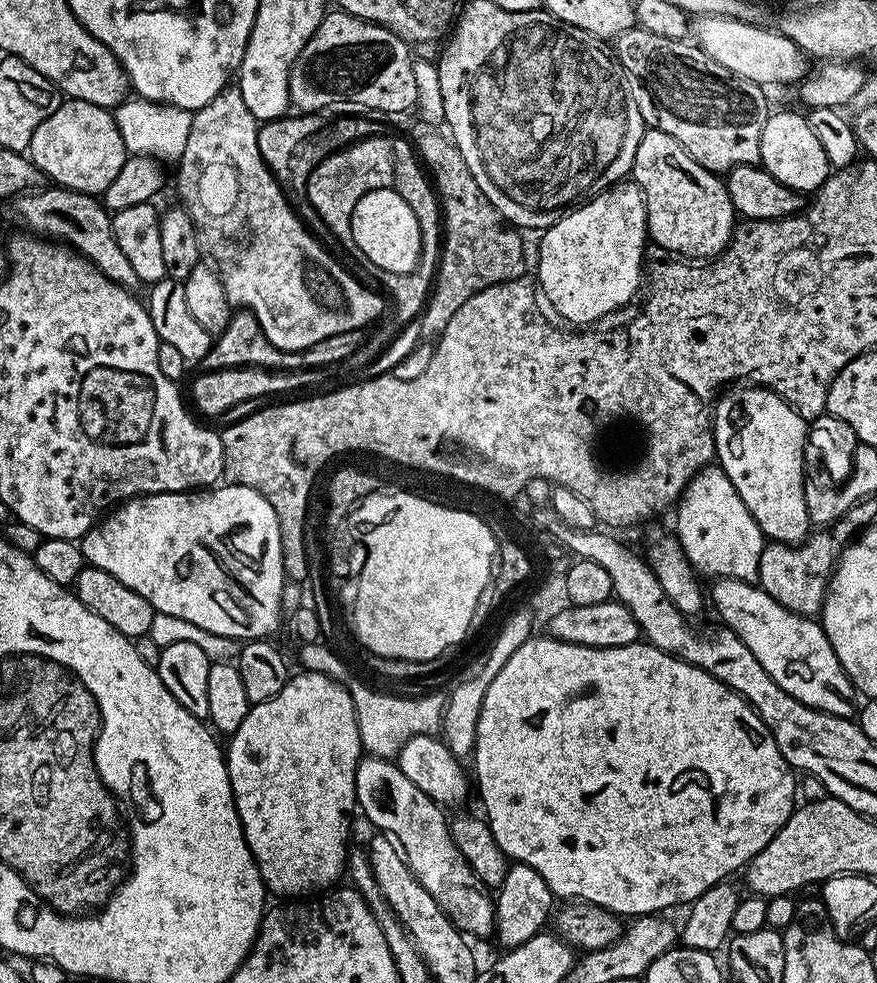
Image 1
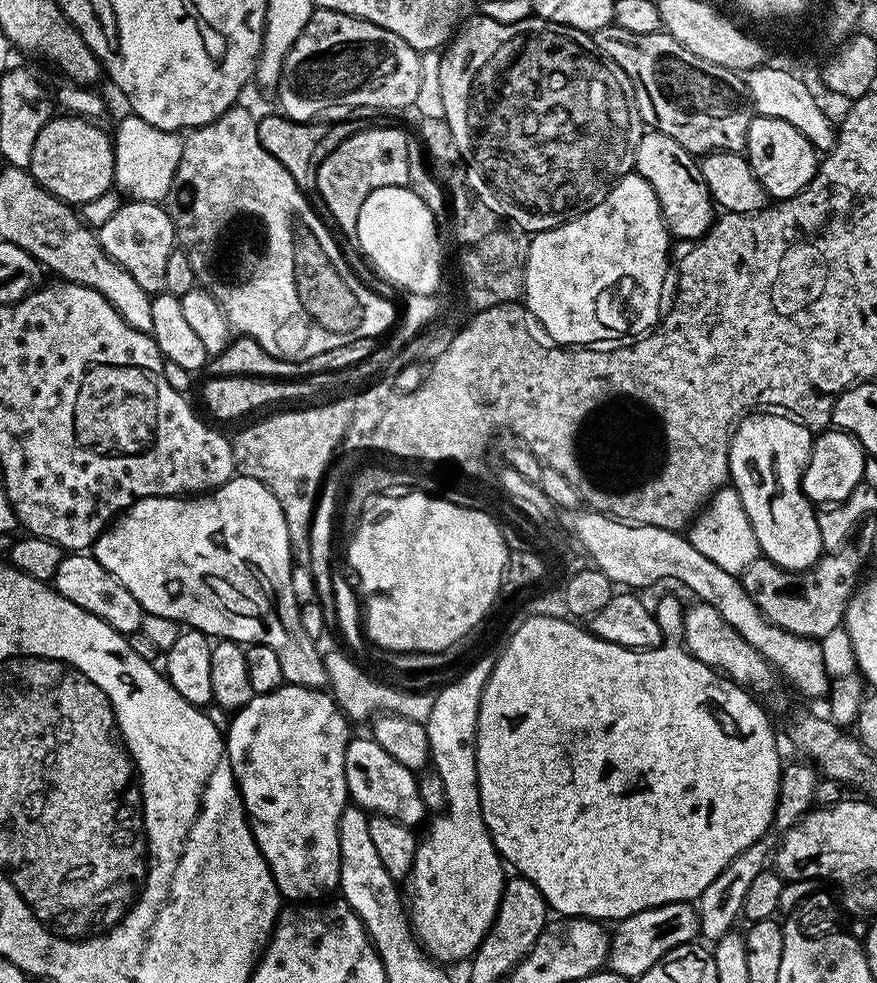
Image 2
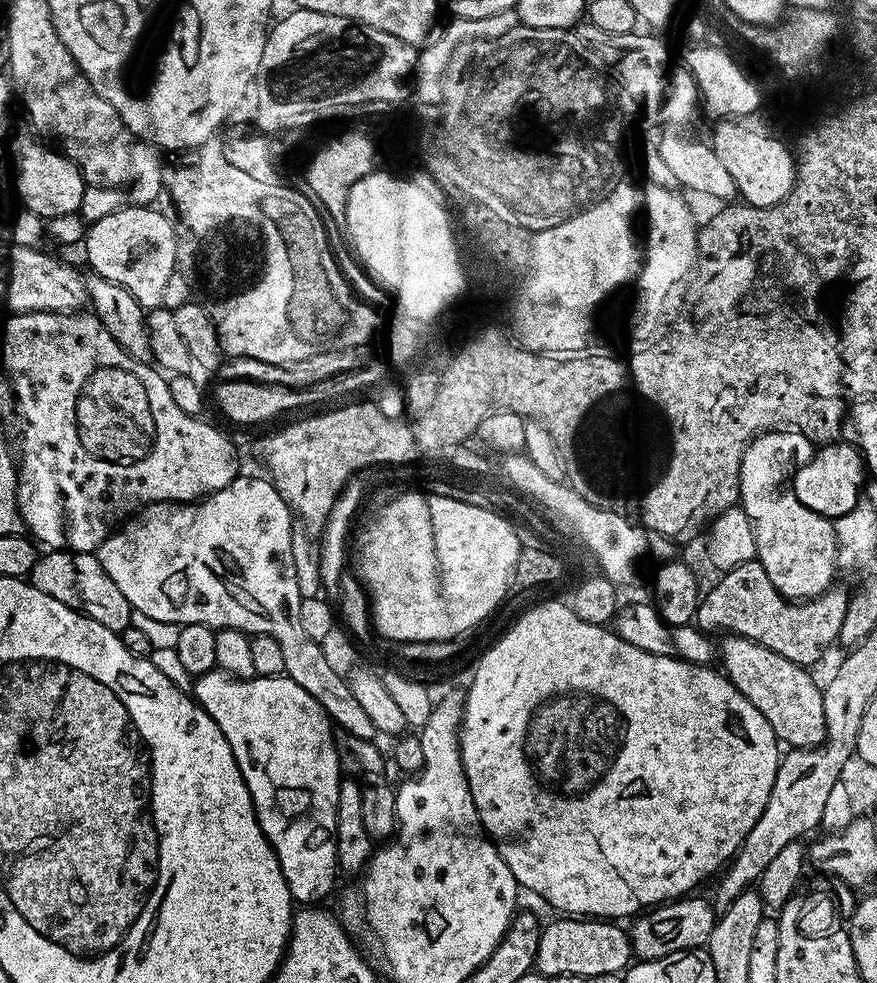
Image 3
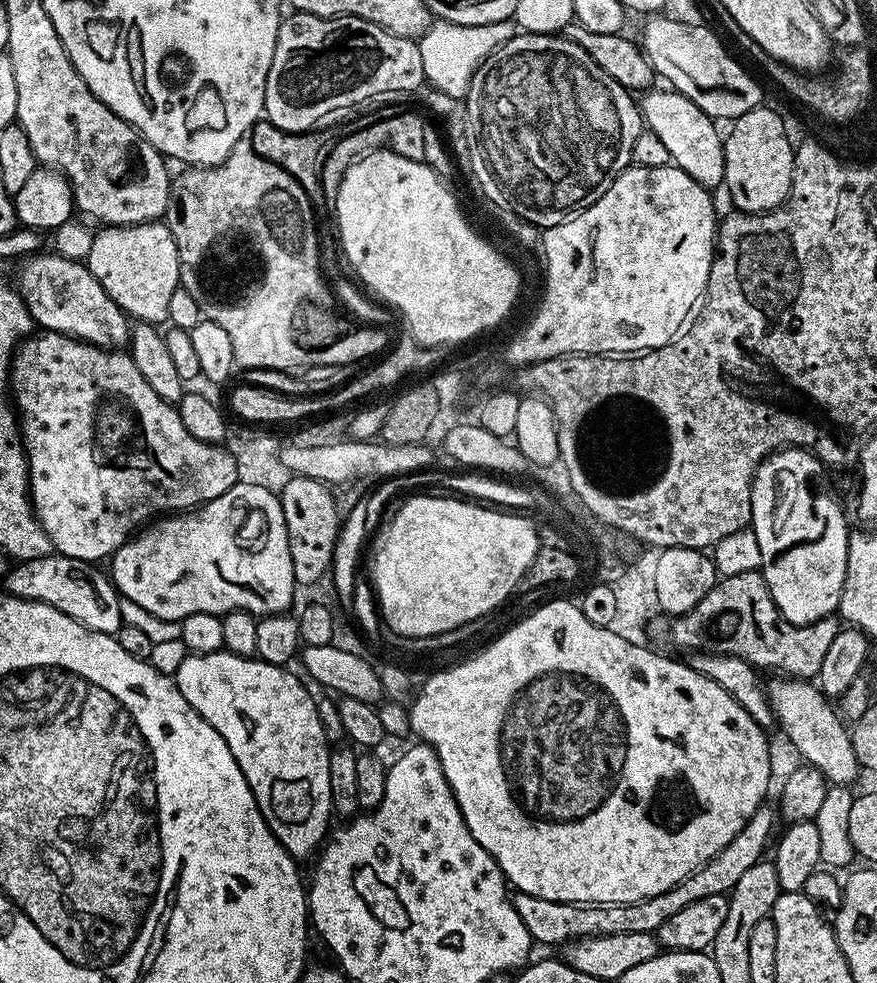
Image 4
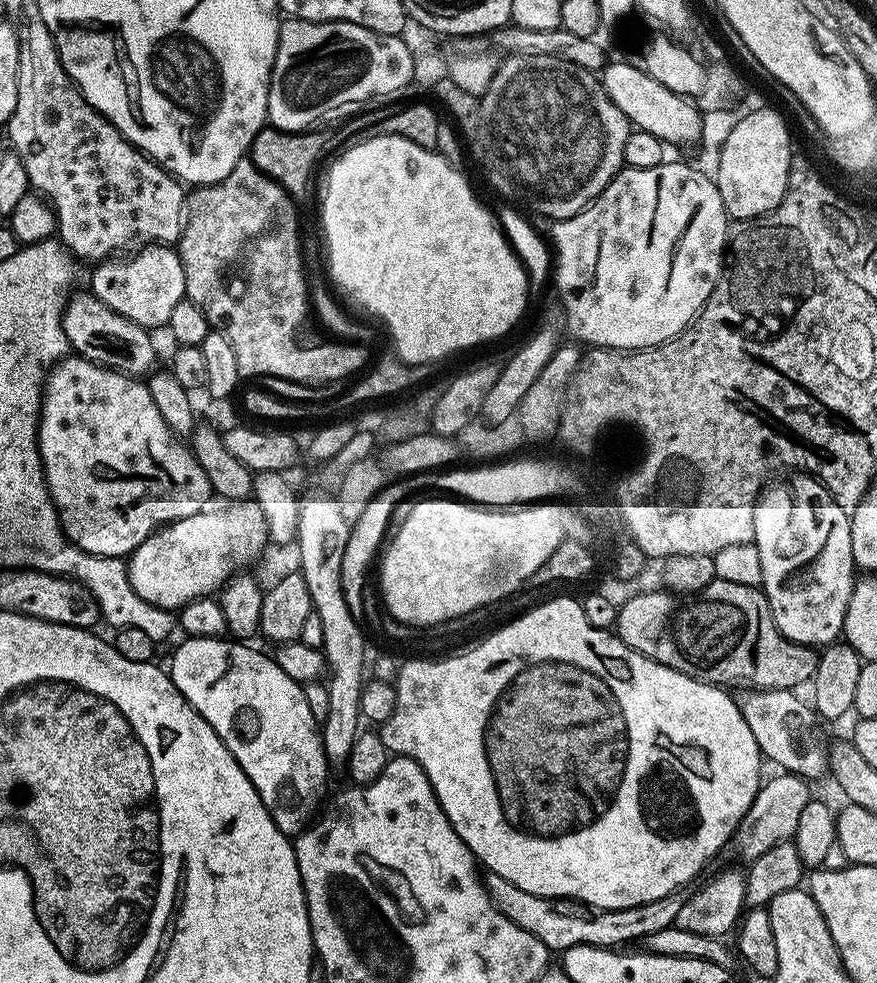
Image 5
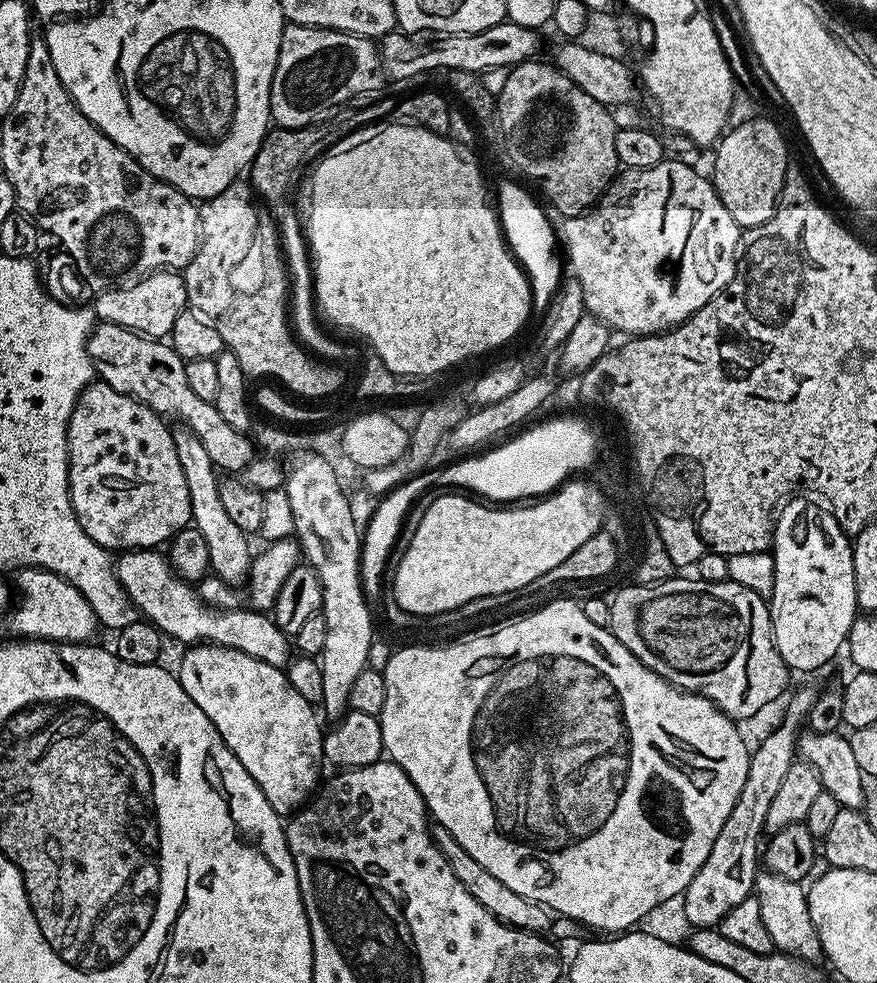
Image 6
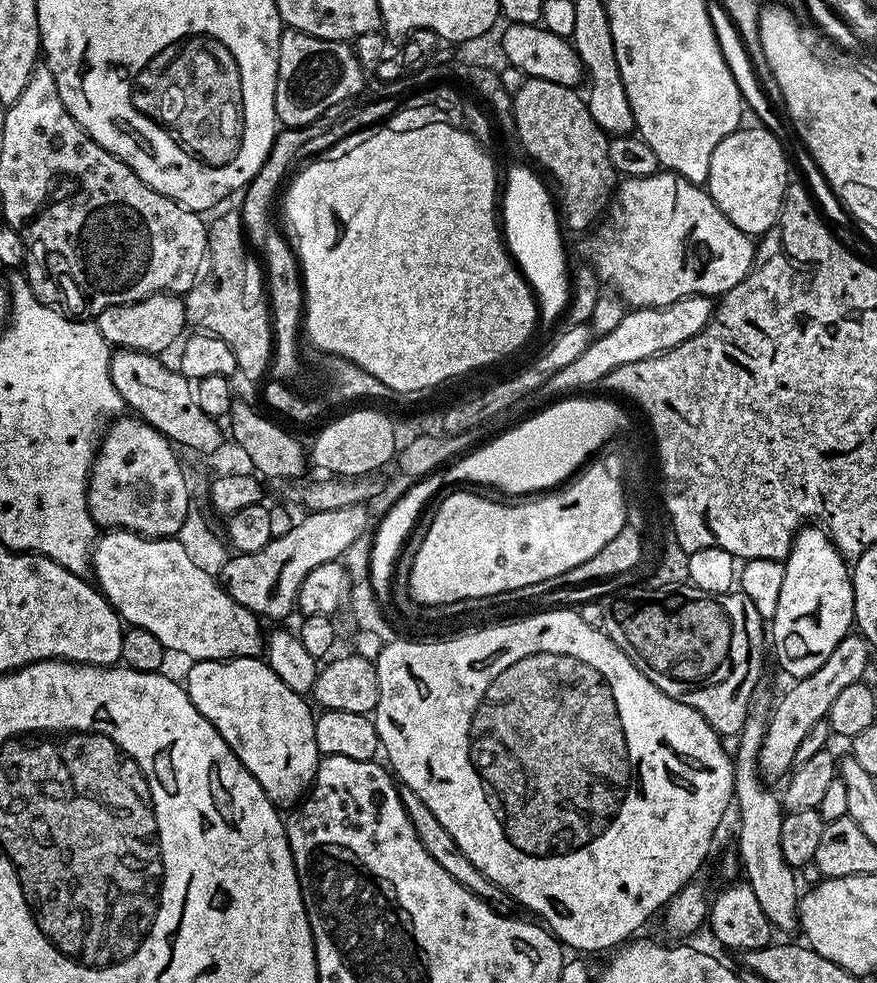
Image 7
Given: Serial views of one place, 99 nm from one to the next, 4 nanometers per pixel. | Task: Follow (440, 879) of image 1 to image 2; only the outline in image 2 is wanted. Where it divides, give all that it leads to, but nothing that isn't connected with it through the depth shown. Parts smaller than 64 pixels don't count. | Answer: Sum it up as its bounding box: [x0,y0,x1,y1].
[344,739,426,826]

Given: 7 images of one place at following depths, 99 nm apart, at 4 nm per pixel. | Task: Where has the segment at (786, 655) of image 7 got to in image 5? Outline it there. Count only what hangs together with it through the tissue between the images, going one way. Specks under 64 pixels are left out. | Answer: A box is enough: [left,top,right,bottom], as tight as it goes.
[754,476,854,649]

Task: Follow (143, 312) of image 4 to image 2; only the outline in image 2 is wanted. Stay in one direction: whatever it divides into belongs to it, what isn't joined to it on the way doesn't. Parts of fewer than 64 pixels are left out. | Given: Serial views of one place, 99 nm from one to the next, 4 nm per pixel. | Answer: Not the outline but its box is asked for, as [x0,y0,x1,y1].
[98,199,178,294]

